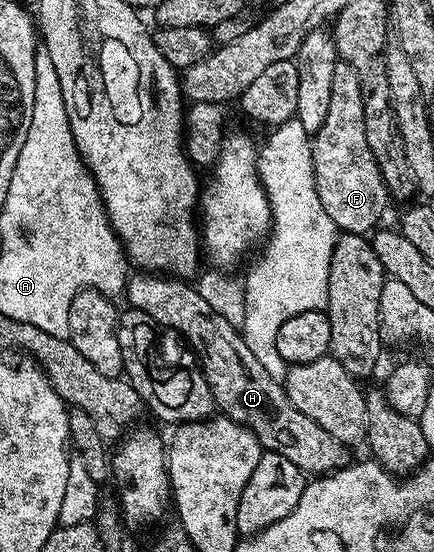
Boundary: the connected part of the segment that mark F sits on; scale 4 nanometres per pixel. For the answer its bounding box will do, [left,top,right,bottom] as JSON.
[311,62,390,236]

